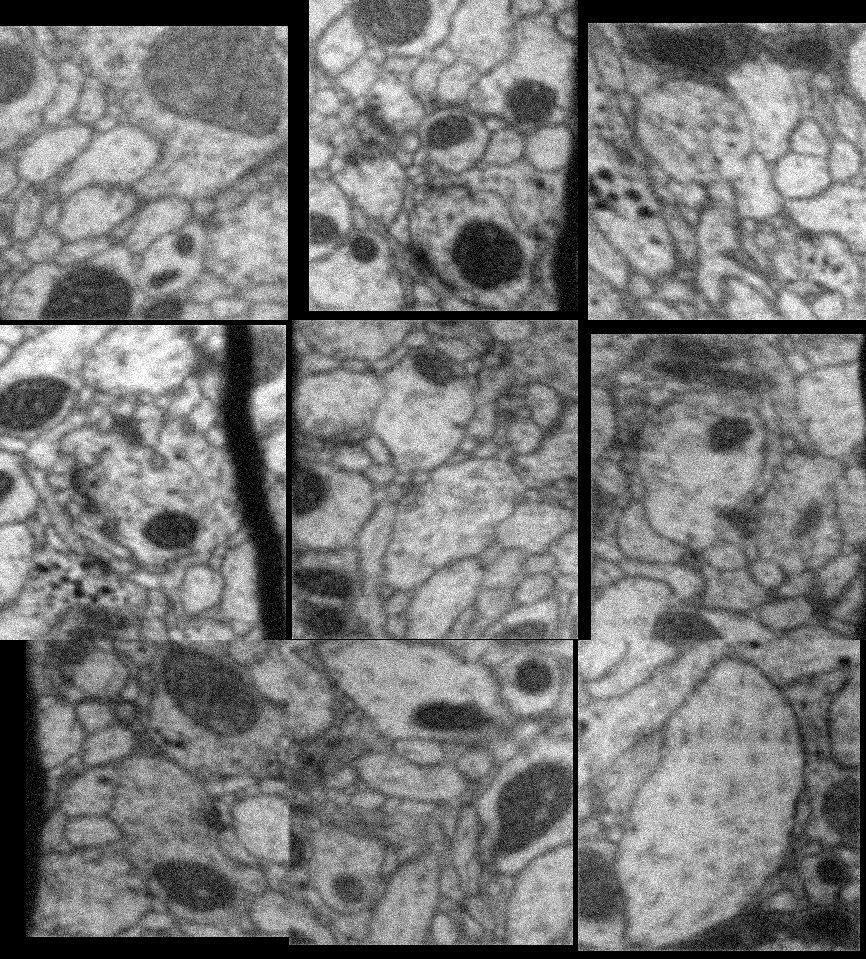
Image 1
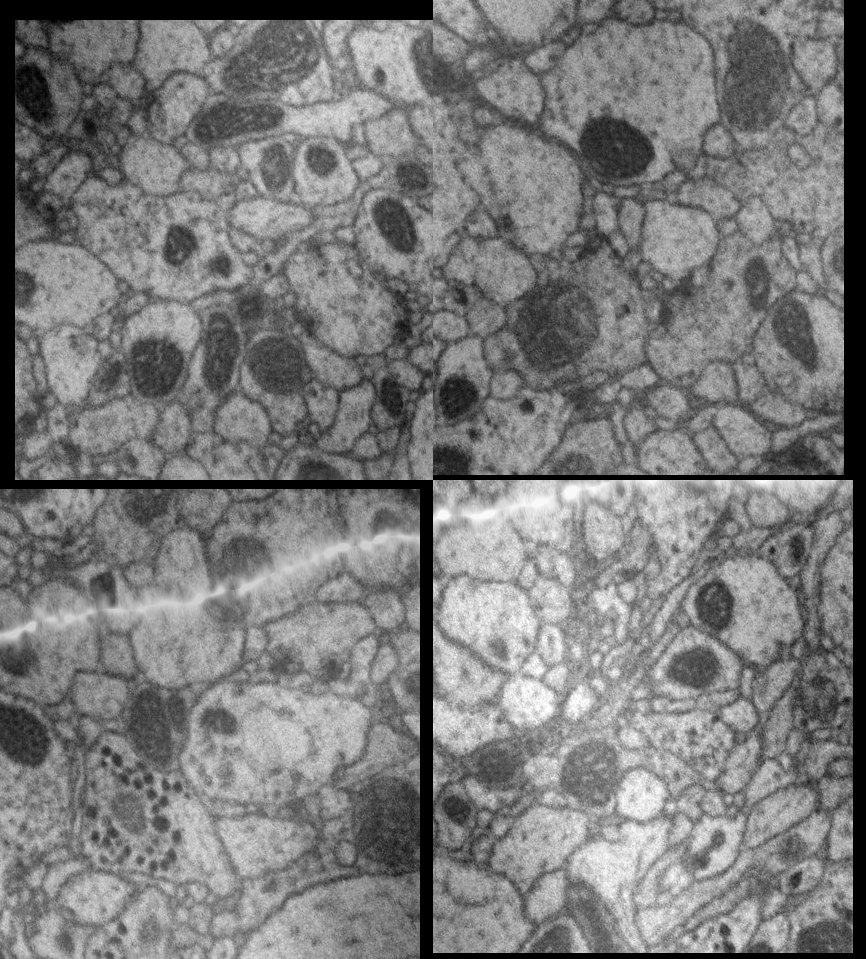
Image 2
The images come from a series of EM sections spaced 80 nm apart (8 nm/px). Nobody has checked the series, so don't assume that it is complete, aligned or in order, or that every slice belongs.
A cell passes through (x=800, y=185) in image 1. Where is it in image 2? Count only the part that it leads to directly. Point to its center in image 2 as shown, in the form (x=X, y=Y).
(x=642, y=795)

